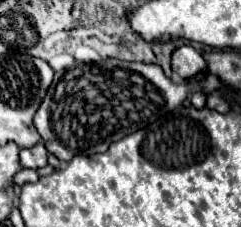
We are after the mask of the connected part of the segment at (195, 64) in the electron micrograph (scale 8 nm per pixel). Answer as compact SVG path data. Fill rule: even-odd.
M179 46L171 54L171 68L173 68L173 72L179 78L185 80L185 78L191 78L197 72L205 70L207 66L205 66L203 56L195 48L191 48L191 46Z

